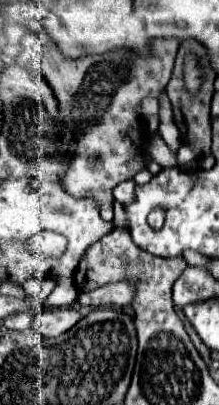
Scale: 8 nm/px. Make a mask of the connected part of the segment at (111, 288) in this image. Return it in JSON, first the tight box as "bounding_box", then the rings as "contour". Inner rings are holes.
{"bounding_box":[78,282,134,306],"contour":[[[116,282],[106,284],[102,288],[96,288],[92,292],[82,292],[78,296],[78,302],[82,306],[126,306],[134,298],[134,288],[128,282]]]}

